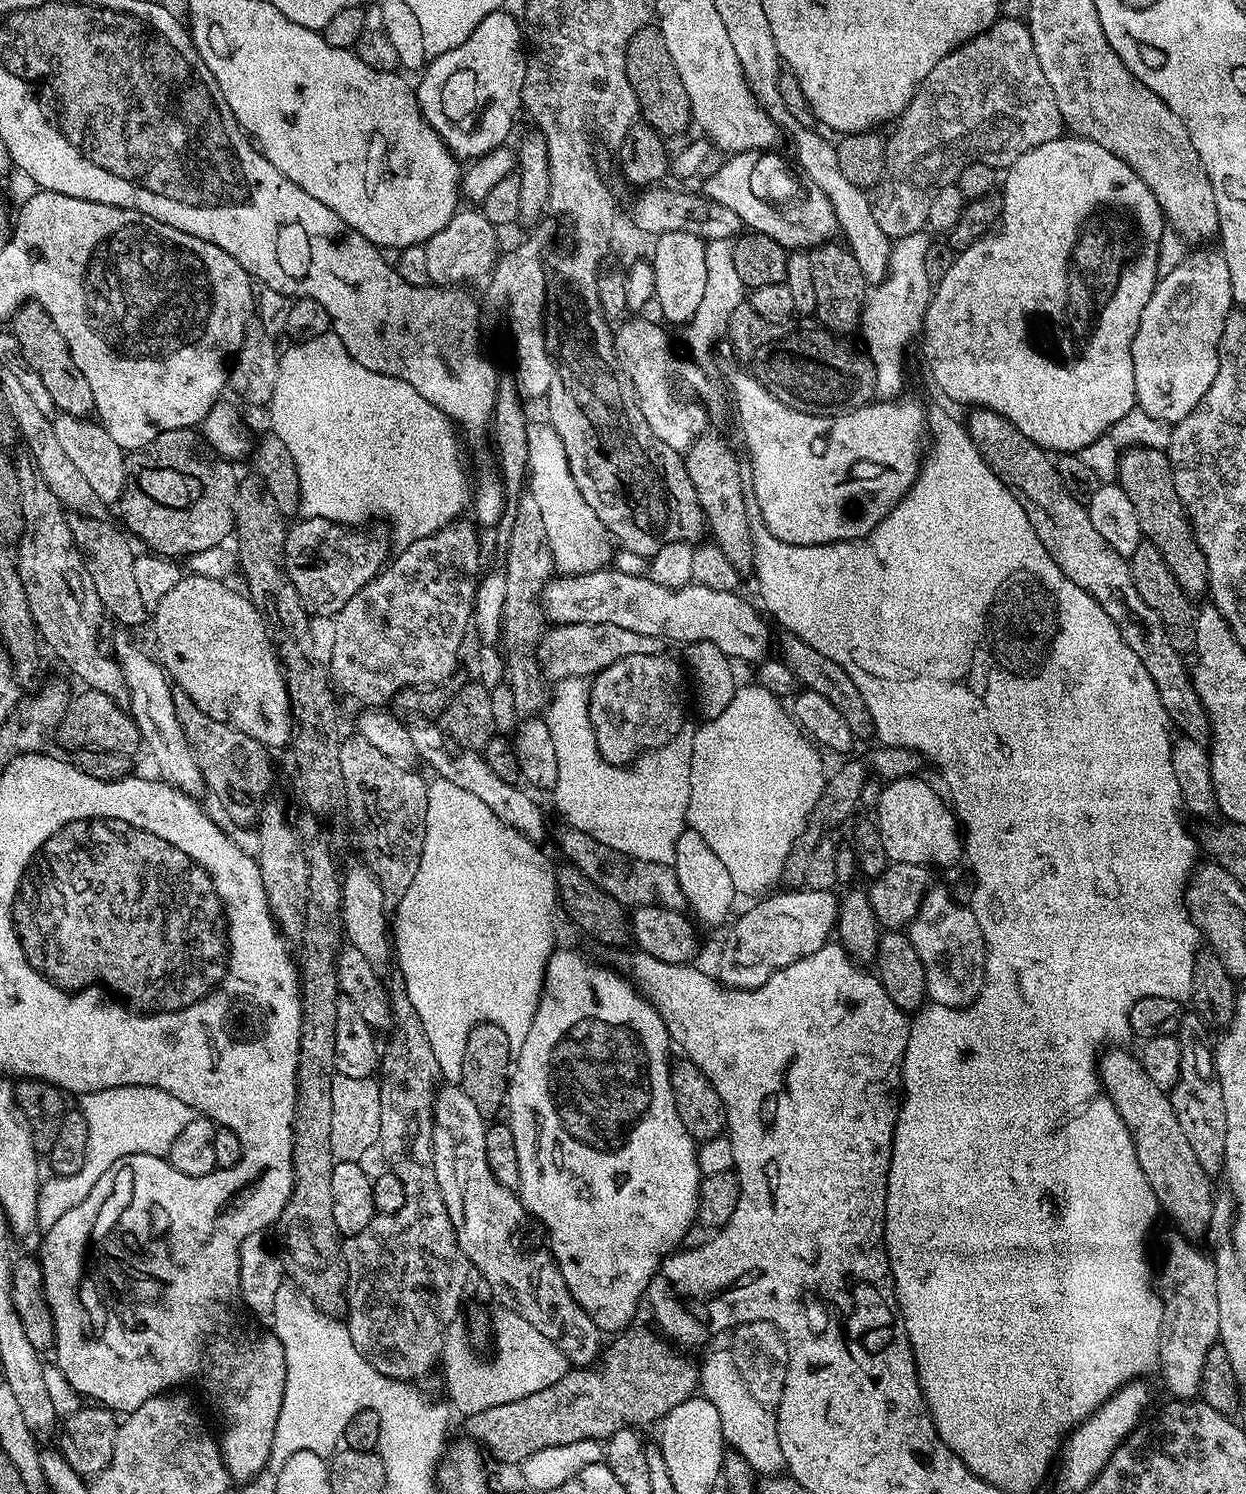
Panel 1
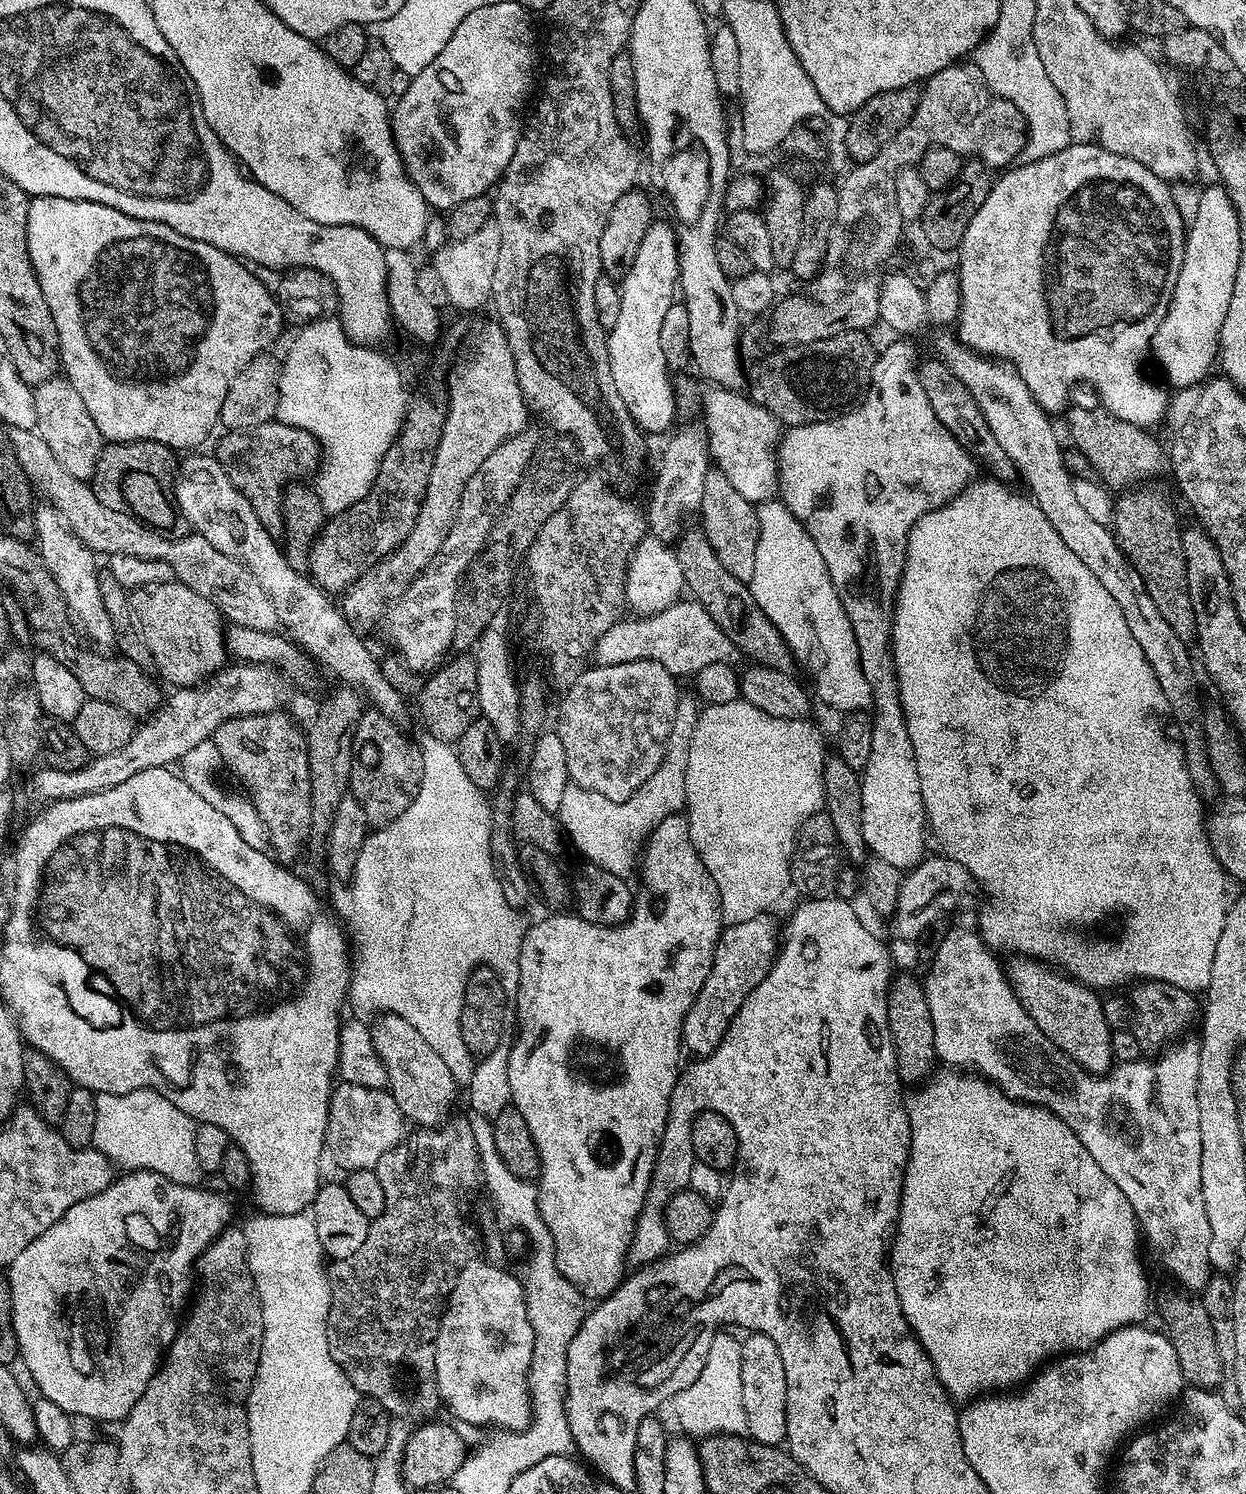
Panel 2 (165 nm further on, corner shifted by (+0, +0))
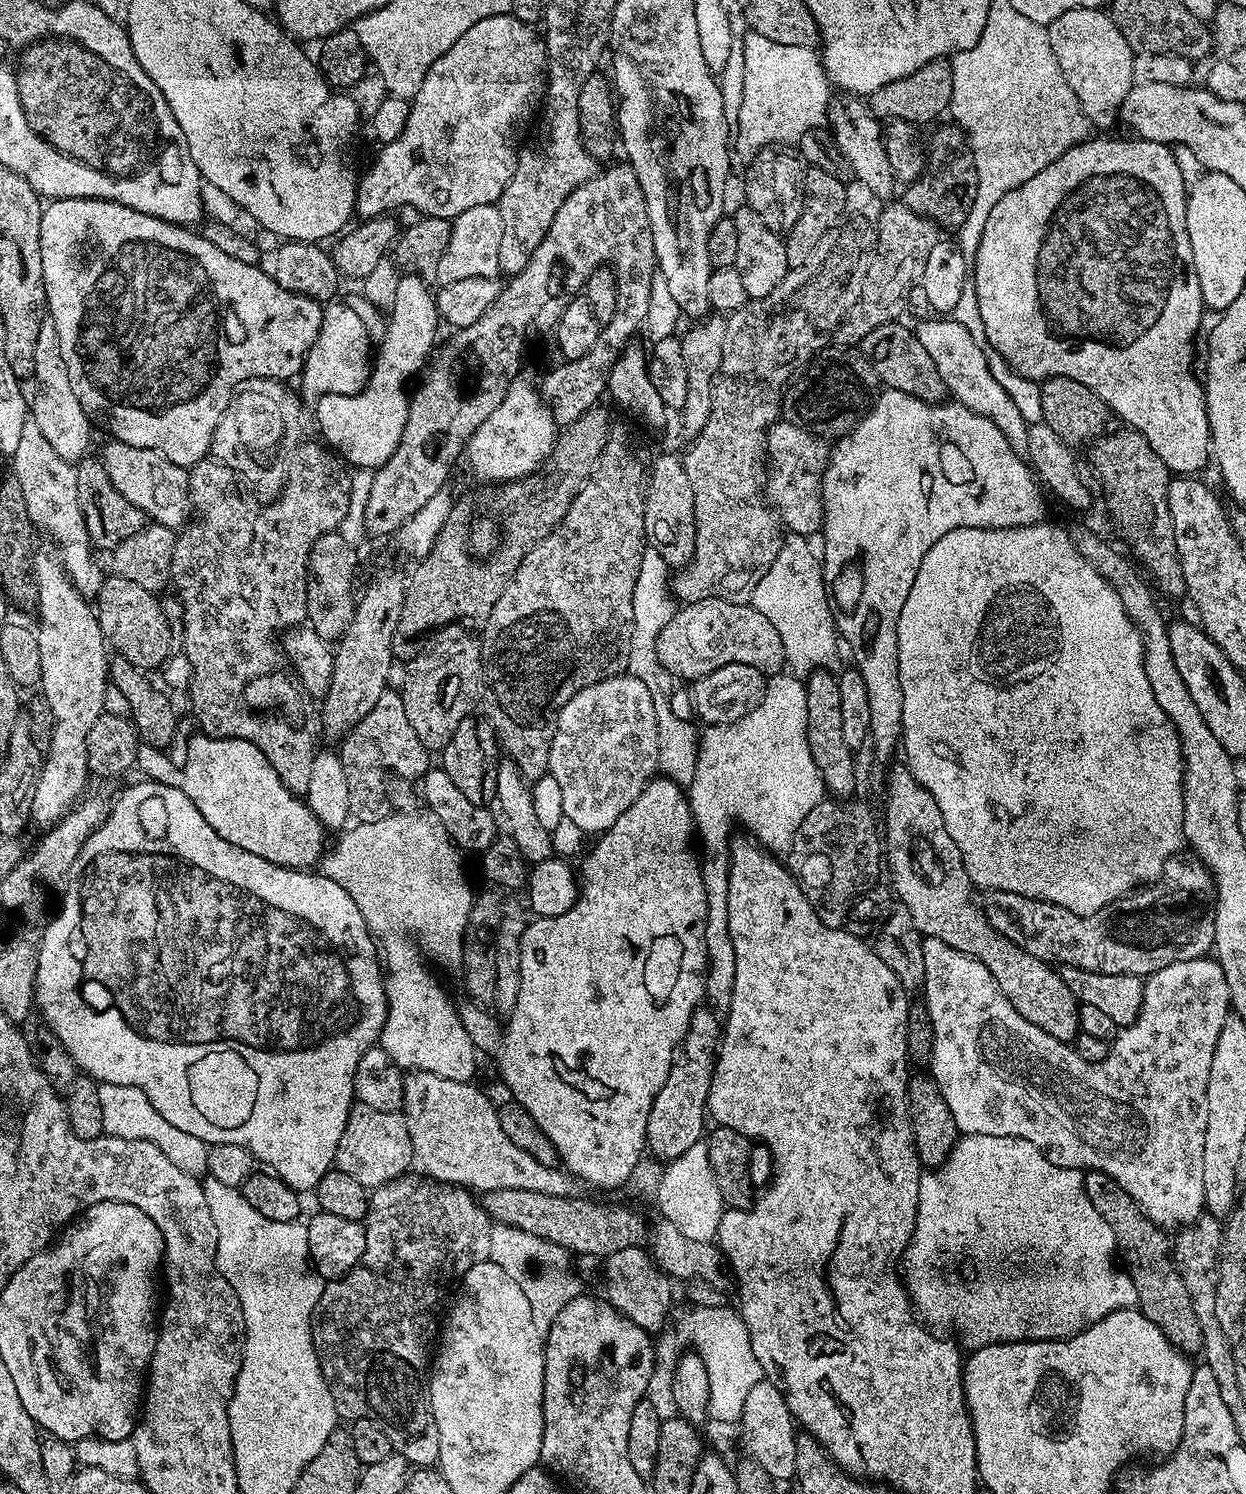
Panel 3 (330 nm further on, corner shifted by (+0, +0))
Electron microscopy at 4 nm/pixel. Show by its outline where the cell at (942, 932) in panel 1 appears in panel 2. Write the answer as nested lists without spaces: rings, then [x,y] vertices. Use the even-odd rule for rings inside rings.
[[[957,927],[944,937],[942,946],[938,946],[938,954],[934,954],[934,962],[927,965],[926,972],[928,972],[928,977],[923,977],[922,980],[926,1002],[930,1006],[930,1018],[934,1022],[934,1046],[936,1047],[937,1057],[943,1063],[945,1060],[948,1063],[945,1065],[948,1066],[973,1064],[976,1067],[973,1069],[979,1075],[991,1080],[996,1087],[1001,1088],[1005,1096],[1026,1104],[1043,1106],[1048,1111],[1053,1112],[1058,1118],[1062,1118],[1062,1122],[1066,1122],[1066,1126],[1070,1126],[1070,1130],[1076,1133],[1077,1138],[1082,1142],[1082,1146],[1086,1150],[1090,1150],[1090,1156],[1094,1158],[1094,1162],[1098,1162],[1098,1166],[1102,1166],[1104,1174],[1110,1177],[1112,1184],[1118,1186],[1118,1190],[1122,1190],[1122,1194],[1126,1194],[1126,1198],[1136,1215],[1136,1223],[1142,1229],[1146,1248],[1148,1244],[1149,1250],[1156,1255],[1157,1262],[1178,1283],[1185,1284],[1185,1286],[1180,1286],[1183,1286],[1185,1289],[1196,1288],[1196,1290],[1203,1290],[1208,1281],[1212,1279],[1214,1269],[1210,1262],[1210,1218],[1206,1218],[1206,1202],[1202,1198],[1202,1134],[1198,1126],[1198,1098],[1196,1097],[1198,1063],[1171,1064],[1168,1060],[1160,1060],[1157,1064],[1144,1064],[1145,1062],[1133,1064],[1117,1063],[1107,1074],[1085,1072],[1065,1052],[1058,1050],[1058,1046],[1054,1046],[1054,1042],[1050,1042],[1050,1038],[1046,1038],[1046,1034],[1042,1034],[1042,1030],[1038,1030],[1034,1018],[1030,1018],[1030,1014],[1026,1014],[1022,1002],[1018,1002],[1011,984],[1006,979],[1005,969],[1002,967],[1002,964],[995,960],[997,957],[994,955],[993,949],[985,944],[979,931],[972,930],[972,932],[967,932],[966,929],[959,928]]]

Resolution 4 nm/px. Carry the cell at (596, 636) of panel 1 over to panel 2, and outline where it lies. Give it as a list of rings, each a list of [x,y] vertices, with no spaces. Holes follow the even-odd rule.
[[[680,598],[669,608],[640,619],[644,620],[621,618],[606,630],[606,634],[602,634],[602,638],[598,638],[594,653],[597,665],[618,666],[622,662],[649,660],[658,662],[658,666],[666,666],[671,676],[692,678],[702,666],[710,666],[710,662],[725,662],[728,655],[733,655],[732,643],[724,629],[718,627],[704,607],[691,598]]]

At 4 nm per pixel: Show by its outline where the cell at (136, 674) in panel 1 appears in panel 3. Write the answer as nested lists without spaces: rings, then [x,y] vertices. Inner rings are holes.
[[[27,419],[18,437],[18,446],[10,453],[12,460],[11,475],[16,477],[18,486],[22,486],[22,498],[26,498],[26,510],[33,525],[40,528],[60,544],[58,559],[64,573],[72,580],[72,585],[86,598],[94,598],[106,579],[96,565],[97,553],[92,546],[90,534],[86,534],[86,524],[82,518],[82,506],[78,506],[78,478],[75,467],[69,461],[58,458],[54,446],[46,442],[42,430],[38,430],[32,419]]]

